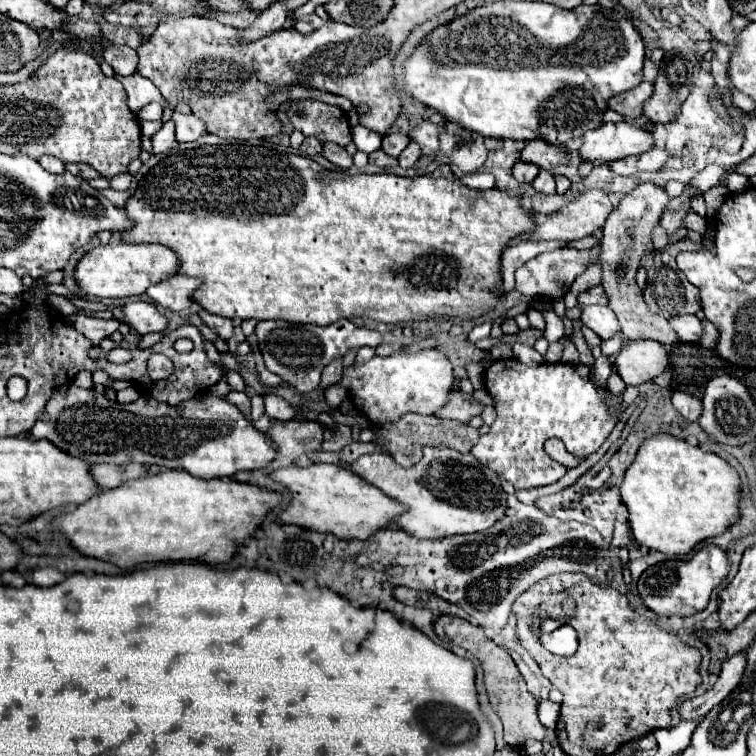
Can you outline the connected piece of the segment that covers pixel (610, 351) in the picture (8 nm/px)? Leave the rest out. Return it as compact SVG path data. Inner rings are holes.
M615 334L615 336L611 336L611 338L607 338L607 340L601 342L601 352L605 356L613 356L621 346L623 346L623 336Z

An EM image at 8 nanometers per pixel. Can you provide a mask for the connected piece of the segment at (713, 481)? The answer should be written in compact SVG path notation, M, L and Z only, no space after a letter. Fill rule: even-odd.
M669 434L645 438L639 452L625 472L621 484L621 500L629 510L629 526L635 542L663 554L689 554L693 546L705 538L719 536L739 518L739 476L717 454L703 452Z

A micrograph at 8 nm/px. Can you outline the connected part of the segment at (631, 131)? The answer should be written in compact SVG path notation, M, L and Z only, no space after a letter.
M607 122L597 130L587 130L583 134L579 158L591 164L609 164L631 154L641 154L653 144L653 136L643 128L635 128L629 122Z

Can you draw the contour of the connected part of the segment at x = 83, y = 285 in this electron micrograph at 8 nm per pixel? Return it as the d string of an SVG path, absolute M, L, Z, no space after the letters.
M111 240L107 246L95 246L75 266L75 280L83 294L97 298L125 298L143 294L153 282L173 276L177 270L177 256L161 244L125 244Z

